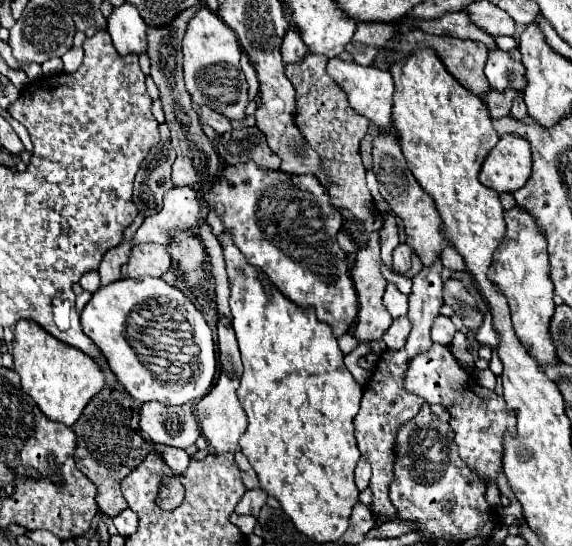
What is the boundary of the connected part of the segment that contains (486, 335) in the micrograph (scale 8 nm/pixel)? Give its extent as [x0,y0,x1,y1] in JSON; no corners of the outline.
[476,309,500,349]

